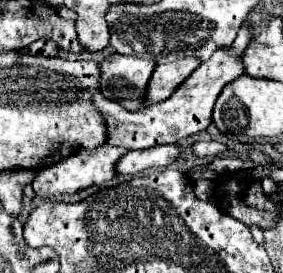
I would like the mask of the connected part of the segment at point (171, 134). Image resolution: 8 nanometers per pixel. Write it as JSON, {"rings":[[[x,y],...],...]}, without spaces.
{"rings":[[[217,48],[209,60],[205,60],[175,92],[161,104],[147,106],[139,112],[127,112],[117,102],[109,102],[101,92],[95,94],[95,108],[105,116],[109,126],[107,142],[113,146],[125,146],[129,150],[143,150],[155,144],[175,144],[189,138],[211,124],[211,110],[221,94],[223,86],[245,74],[243,56],[237,56],[233,48]]]}

